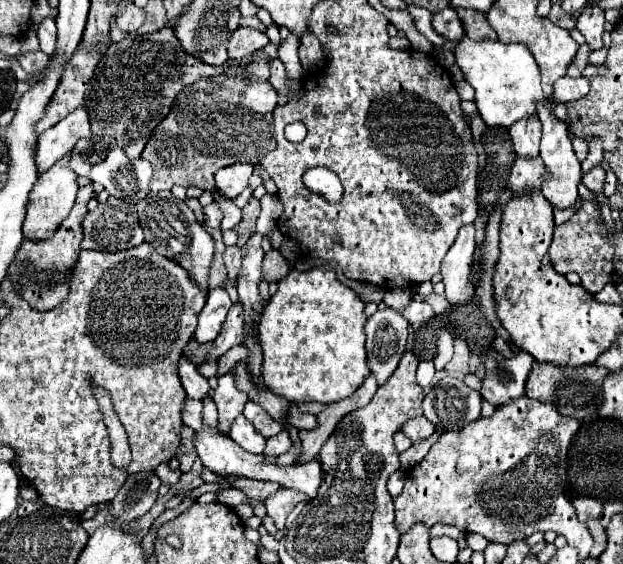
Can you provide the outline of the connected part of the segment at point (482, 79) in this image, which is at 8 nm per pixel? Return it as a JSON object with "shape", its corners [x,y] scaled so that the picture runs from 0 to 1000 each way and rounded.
{"shape":[[[743,66],[730,83],[730,105],[746,140],[762,158],[762,183],[785,225],[820,225],[839,207],[862,204],[862,186],[872,183],[888,197],[888,179],[878,176],[865,147],[865,119],[852,90],[839,76],[804,76],[804,73],[753,73]]]}

